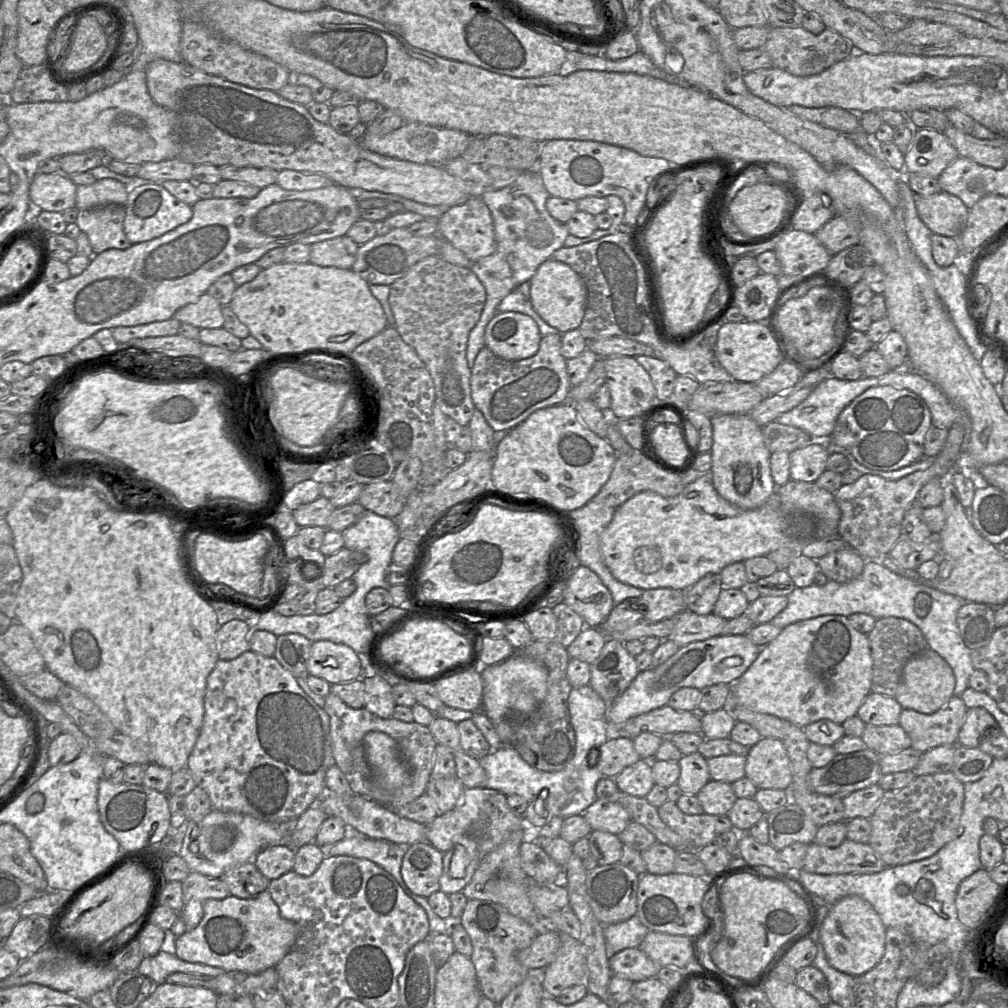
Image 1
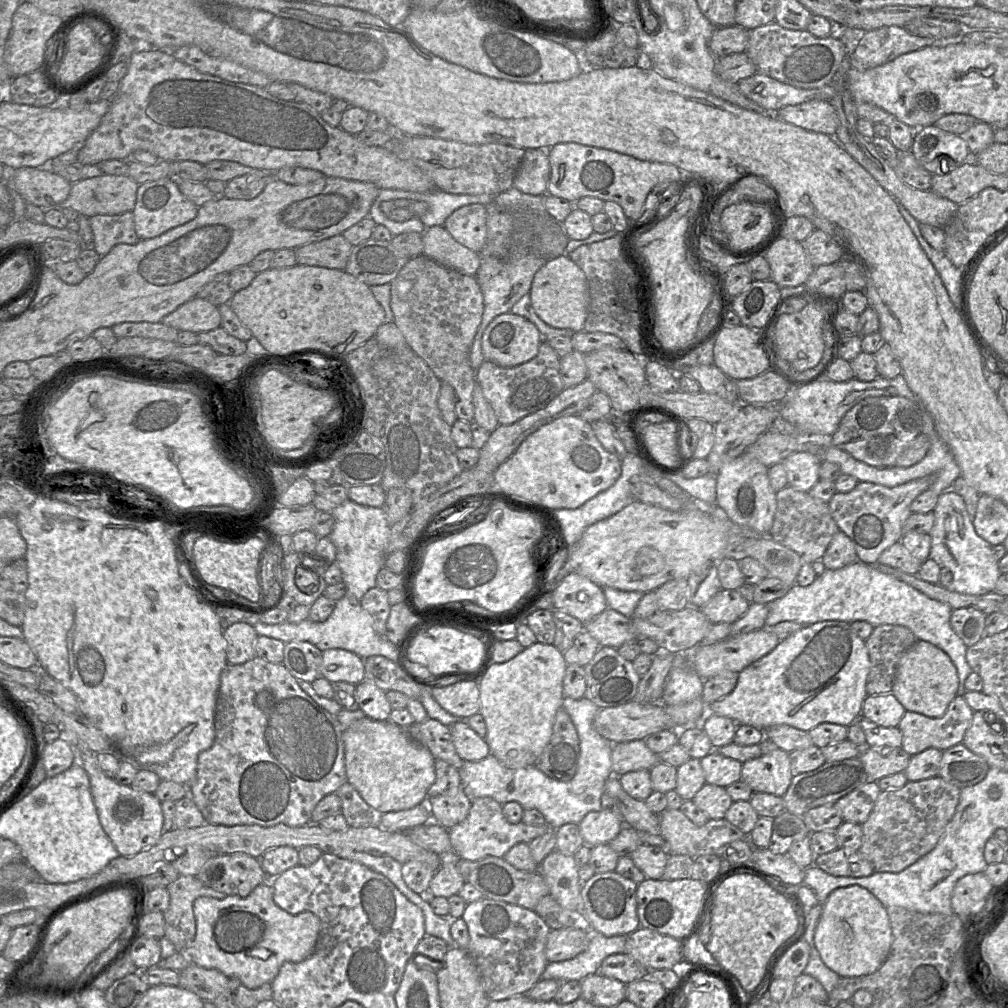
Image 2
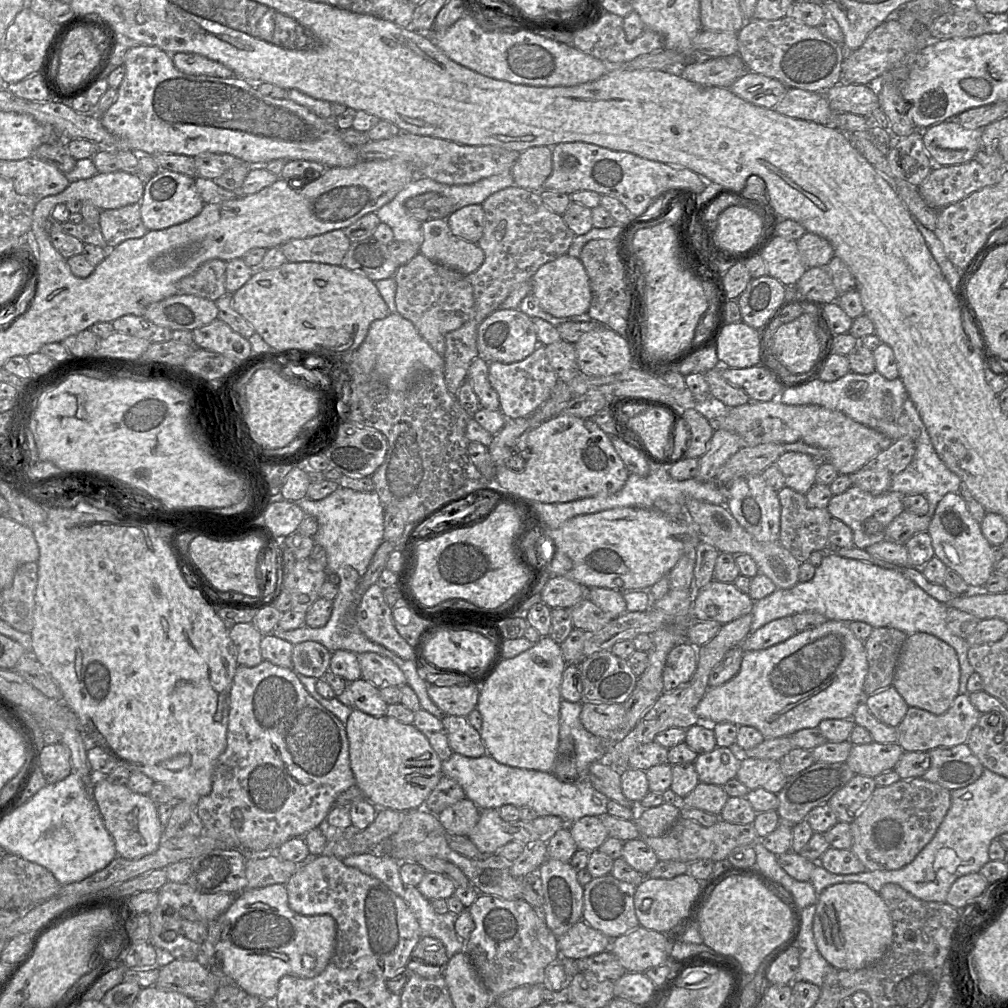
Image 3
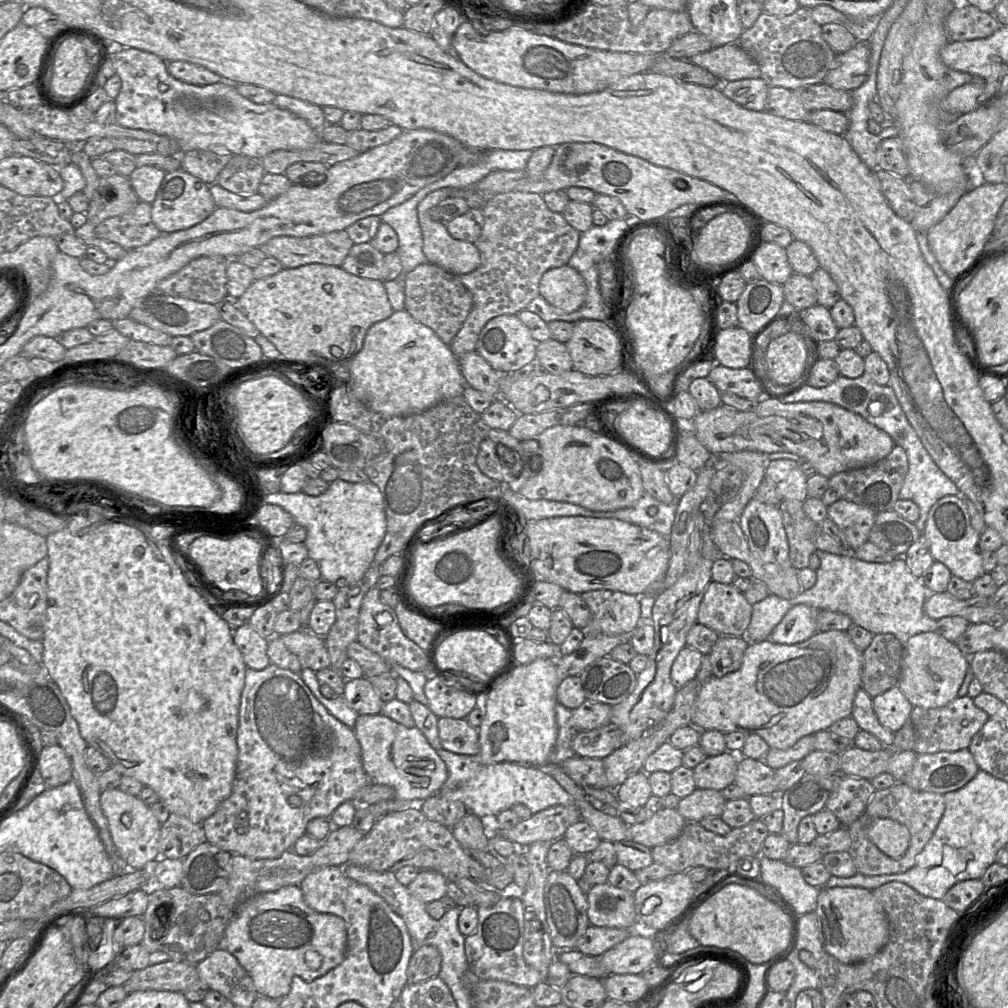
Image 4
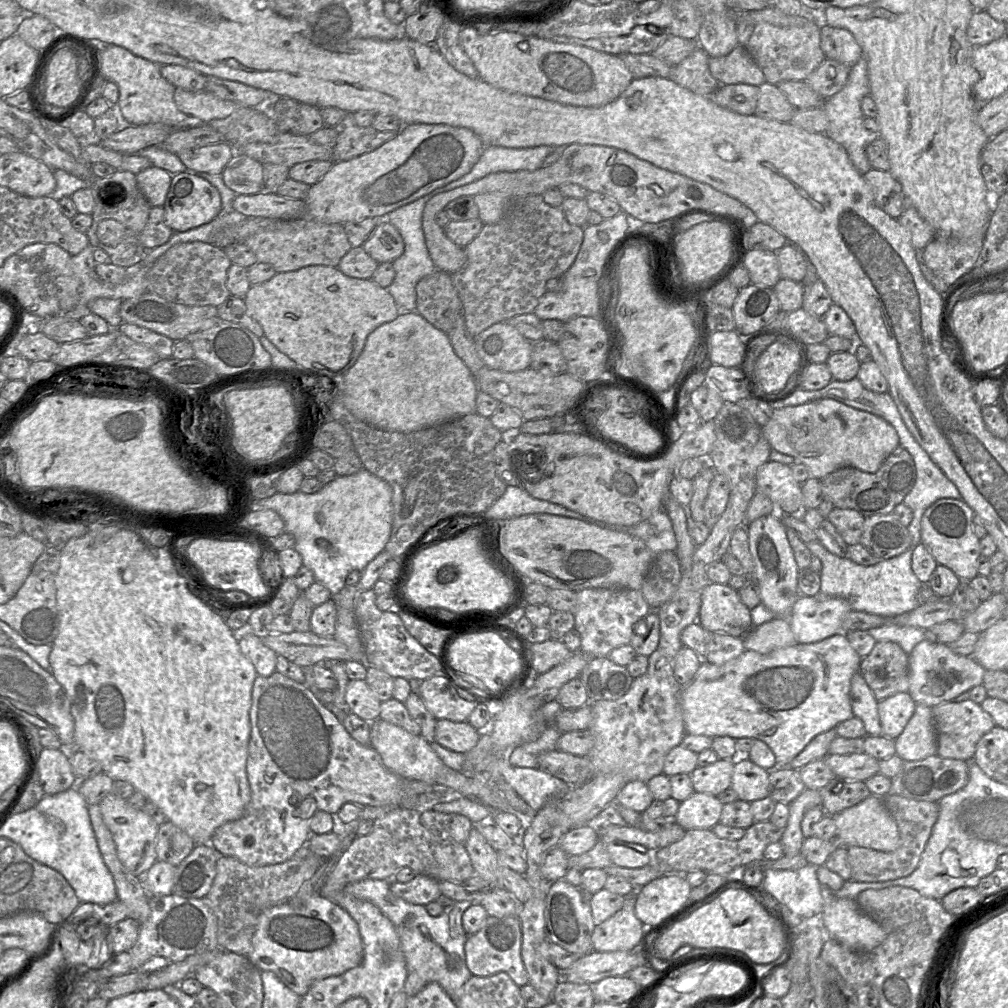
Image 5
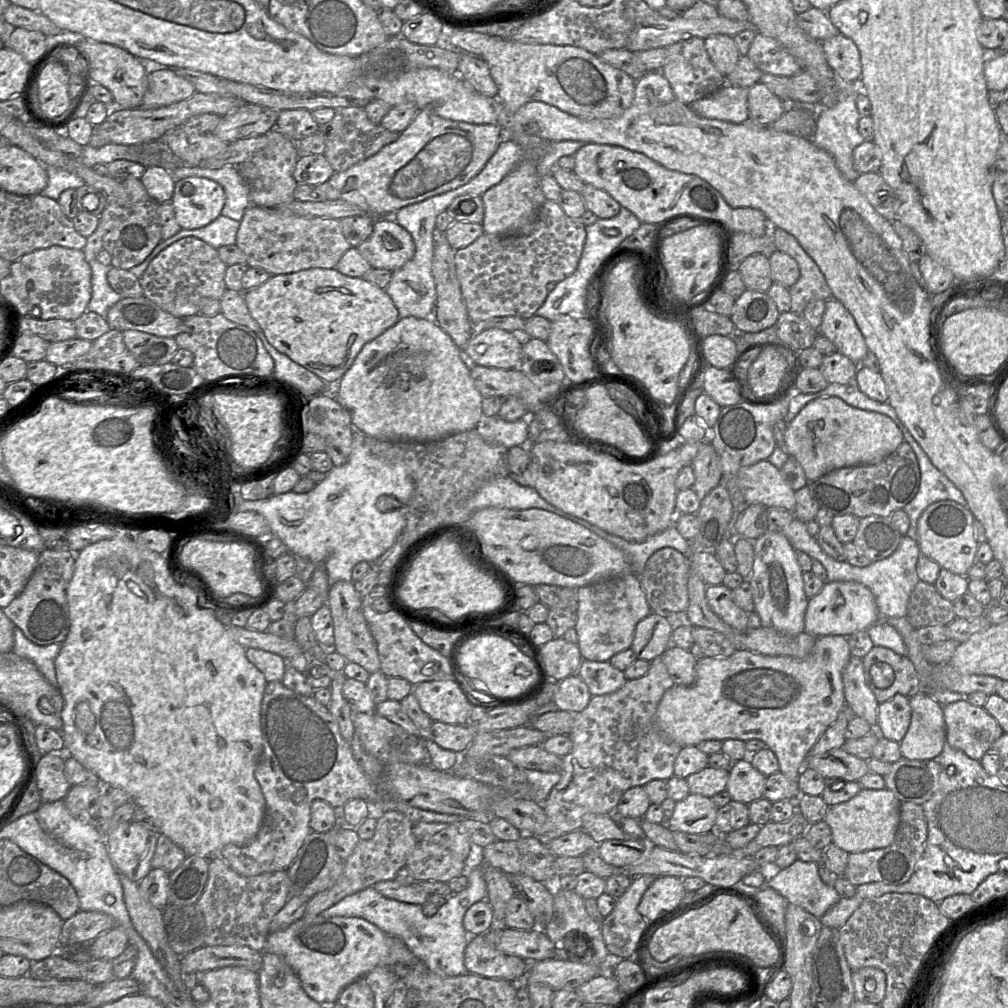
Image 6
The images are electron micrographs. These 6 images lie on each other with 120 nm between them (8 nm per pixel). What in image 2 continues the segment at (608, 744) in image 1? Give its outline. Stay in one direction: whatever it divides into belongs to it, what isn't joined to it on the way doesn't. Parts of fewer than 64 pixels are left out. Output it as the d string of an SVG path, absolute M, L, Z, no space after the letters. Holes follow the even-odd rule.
M645 740L614 744L612 774L619 777L632 771L650 770L659 761L659 756L647 747Z

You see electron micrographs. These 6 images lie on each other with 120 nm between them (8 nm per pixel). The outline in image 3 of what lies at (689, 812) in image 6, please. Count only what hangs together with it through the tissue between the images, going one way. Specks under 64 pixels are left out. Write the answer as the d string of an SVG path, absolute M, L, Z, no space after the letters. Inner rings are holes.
M700 782L689 795L681 800L681 807L694 808L719 816L728 798L723 787Z

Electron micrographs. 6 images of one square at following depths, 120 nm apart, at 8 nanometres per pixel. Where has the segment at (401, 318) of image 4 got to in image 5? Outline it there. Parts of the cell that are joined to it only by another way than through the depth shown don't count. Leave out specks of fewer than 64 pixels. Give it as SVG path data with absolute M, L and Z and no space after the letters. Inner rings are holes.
M416 311L400 314L393 321L382 324L371 332L356 362L344 373L343 378L343 403L345 407L358 420L382 430L414 432L424 428L438 426L476 412L476 396L479 390L474 376L464 362L456 355L448 335L434 327Z

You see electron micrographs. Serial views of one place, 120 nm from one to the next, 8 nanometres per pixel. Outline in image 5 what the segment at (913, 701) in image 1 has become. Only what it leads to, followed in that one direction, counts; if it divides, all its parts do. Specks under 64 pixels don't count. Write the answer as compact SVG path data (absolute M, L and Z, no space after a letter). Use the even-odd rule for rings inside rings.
M924 639L909 654L908 694L916 704L933 707L981 685L985 671L972 657L956 654L946 644Z

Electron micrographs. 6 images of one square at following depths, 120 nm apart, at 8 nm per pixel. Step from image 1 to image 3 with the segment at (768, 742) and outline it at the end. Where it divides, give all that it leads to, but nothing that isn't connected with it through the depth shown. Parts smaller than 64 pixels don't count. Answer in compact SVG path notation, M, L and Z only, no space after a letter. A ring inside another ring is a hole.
M755 758L741 760L736 778L750 791L764 789L777 795L787 782L780 761Z

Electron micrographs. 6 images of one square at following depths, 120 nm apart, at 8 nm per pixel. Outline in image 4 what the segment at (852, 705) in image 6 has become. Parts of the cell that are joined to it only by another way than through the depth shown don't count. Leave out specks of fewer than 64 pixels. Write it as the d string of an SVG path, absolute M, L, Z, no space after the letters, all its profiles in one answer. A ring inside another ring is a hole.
M860 688L855 695L851 717L860 730L877 737L884 747L892 748L895 733L880 724L872 707L872 699L863 688Z

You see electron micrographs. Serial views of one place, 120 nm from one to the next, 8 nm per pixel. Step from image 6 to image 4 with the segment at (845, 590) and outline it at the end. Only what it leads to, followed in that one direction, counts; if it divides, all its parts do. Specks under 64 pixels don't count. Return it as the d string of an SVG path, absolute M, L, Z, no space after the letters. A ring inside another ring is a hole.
M806 604L793 606L773 629L769 640L777 644L797 644L818 632L816 619L820 609Z

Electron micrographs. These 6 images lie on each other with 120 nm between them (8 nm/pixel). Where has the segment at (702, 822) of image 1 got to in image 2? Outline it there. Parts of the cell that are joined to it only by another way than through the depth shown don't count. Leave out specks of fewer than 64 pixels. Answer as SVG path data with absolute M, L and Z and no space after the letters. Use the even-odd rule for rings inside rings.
M666 808L659 815L659 820L660 835L666 842L668 854L686 855L693 859L710 854L716 854L719 856L719 849L724 845L736 840L747 838L747 835L725 818L709 819L709 821L703 826L697 826L679 809Z

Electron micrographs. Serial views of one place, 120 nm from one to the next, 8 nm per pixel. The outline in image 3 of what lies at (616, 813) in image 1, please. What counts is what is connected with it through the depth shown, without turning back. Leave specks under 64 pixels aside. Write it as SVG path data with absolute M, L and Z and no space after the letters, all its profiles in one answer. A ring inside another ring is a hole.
M585 816L568 825L579 850L593 852L609 837L601 818Z

